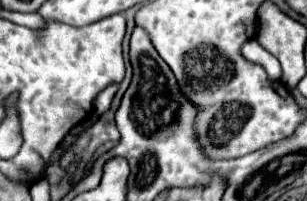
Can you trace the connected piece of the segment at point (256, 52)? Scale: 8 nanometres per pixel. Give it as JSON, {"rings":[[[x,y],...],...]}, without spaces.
{"rings":[[[248,41],[248,43],[244,43],[242,55],[244,55],[248,61],[252,61],[252,63],[262,65],[262,67],[268,71],[268,77],[270,77],[270,79],[276,81],[276,79],[282,77],[282,67],[280,67],[280,63],[278,63],[276,57],[270,55],[258,41]]]}

